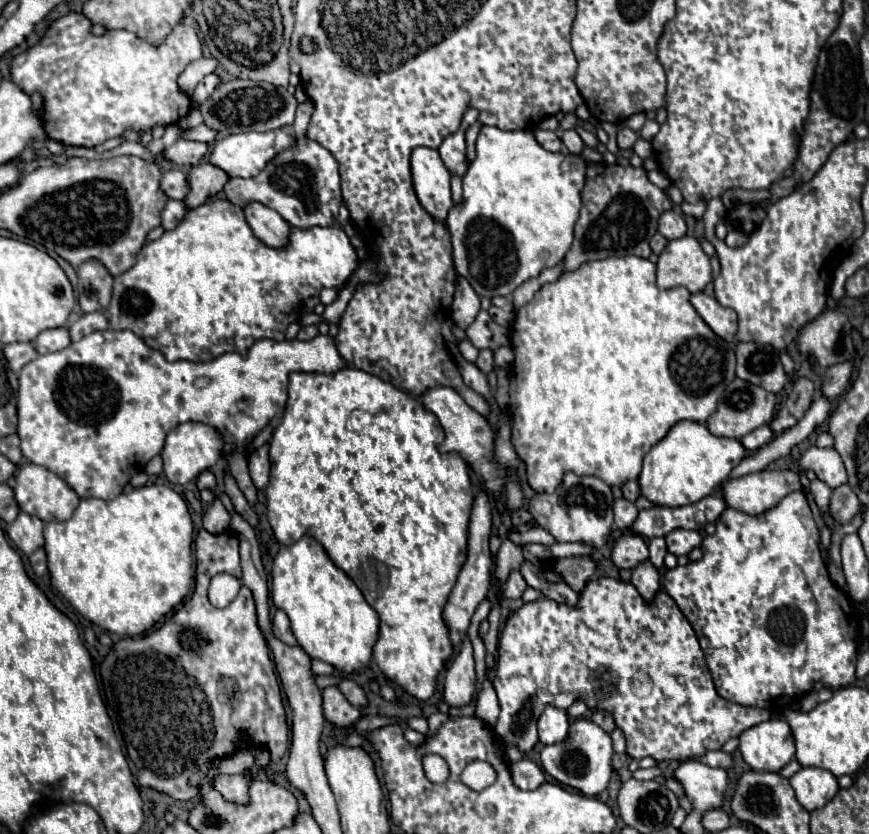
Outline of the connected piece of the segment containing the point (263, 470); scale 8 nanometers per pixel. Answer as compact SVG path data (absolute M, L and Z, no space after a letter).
M263 444L249 456L249 474L253 484L265 490L269 482L269 444Z

